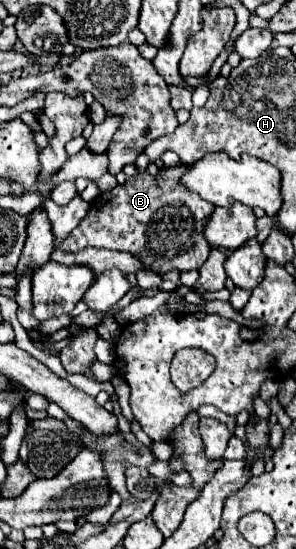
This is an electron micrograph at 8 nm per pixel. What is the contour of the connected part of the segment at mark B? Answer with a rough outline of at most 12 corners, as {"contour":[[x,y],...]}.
{"contour":[[187,166],[101,194],[55,248],[131,252],[147,270],[199,270],[213,204]]}

